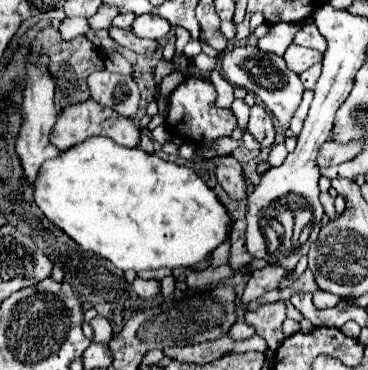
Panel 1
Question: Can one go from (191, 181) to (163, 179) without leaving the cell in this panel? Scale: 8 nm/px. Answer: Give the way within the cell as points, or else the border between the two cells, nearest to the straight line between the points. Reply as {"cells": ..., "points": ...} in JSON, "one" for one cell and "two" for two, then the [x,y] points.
{"cells":"one","points":[[190,185]]}

